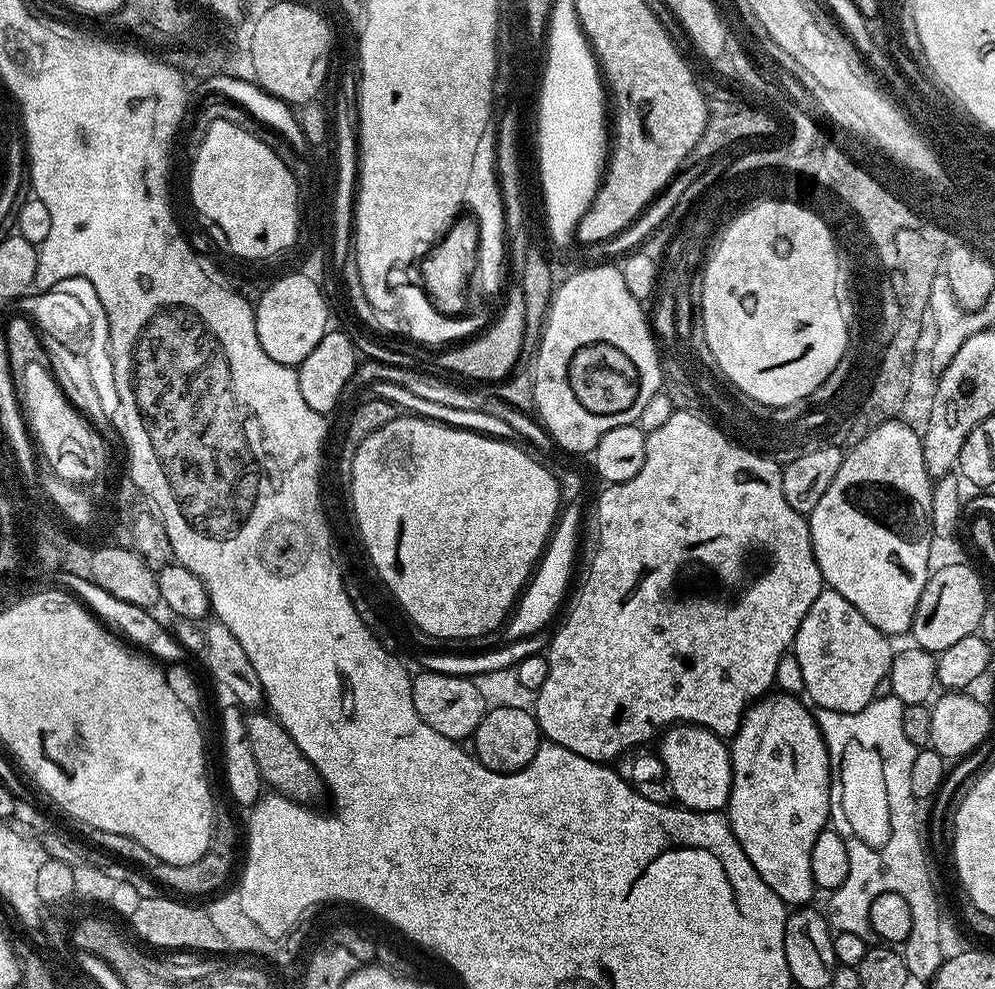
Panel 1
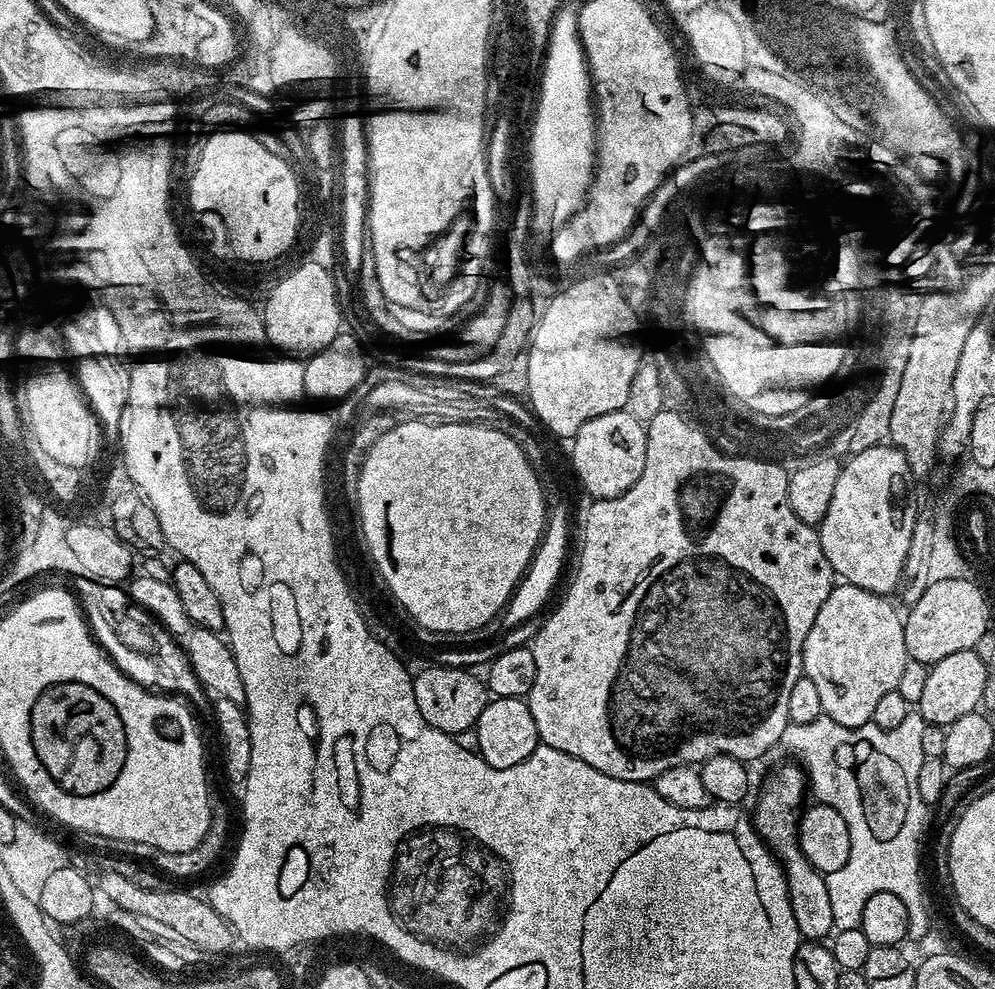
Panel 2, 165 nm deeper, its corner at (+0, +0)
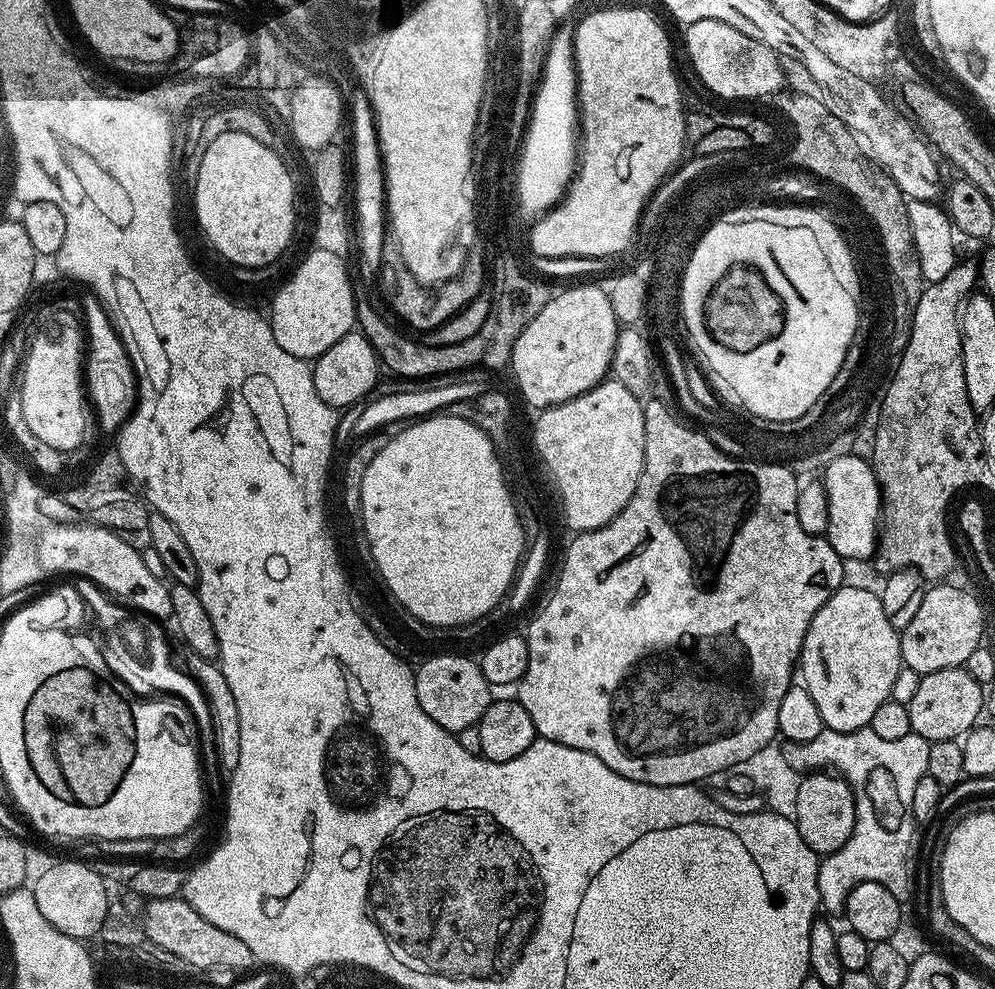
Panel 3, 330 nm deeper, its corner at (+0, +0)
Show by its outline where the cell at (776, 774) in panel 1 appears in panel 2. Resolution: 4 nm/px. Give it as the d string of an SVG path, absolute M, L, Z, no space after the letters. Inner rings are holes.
M791 763L769 774L756 800L756 813L753 811L750 819L756 833L772 849L783 867L788 880L790 910L794 910L794 922L798 922L801 937L808 942L820 942L833 935L834 913L830 910L830 890L826 890L825 873L814 870L800 849L800 817L805 803L804 792L806 796L806 772L799 763Z

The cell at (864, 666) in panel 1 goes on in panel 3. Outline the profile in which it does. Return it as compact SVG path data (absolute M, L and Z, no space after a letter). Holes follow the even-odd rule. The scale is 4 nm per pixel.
M842 586L832 597L826 601L822 606L822 610L818 610L818 614L814 614L814 622L810 622L810 630L806 630L806 638L804 645L800 651L800 658L798 661L799 675L804 675L802 686L810 694L810 698L814 698L814 706L818 706L818 714L822 714L822 722L825 729L830 732L857 732L860 728L867 728L873 722L872 719L880 712L880 707L884 703L889 703L892 695L892 687L898 672L902 667L900 659L900 632L890 624L889 619L886 618L886 613L882 608L880 596L874 591L871 592L868 588L848 588L849 586Z

